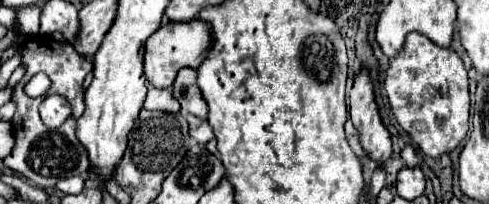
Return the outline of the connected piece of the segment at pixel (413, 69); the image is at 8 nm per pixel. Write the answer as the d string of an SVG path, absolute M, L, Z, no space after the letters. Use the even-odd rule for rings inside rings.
M412 31L406 35L402 51L392 57L386 69L384 91L398 125L424 155L442 157L466 137L470 119L468 73L452 47L438 47L426 35L422 37L422 33Z

